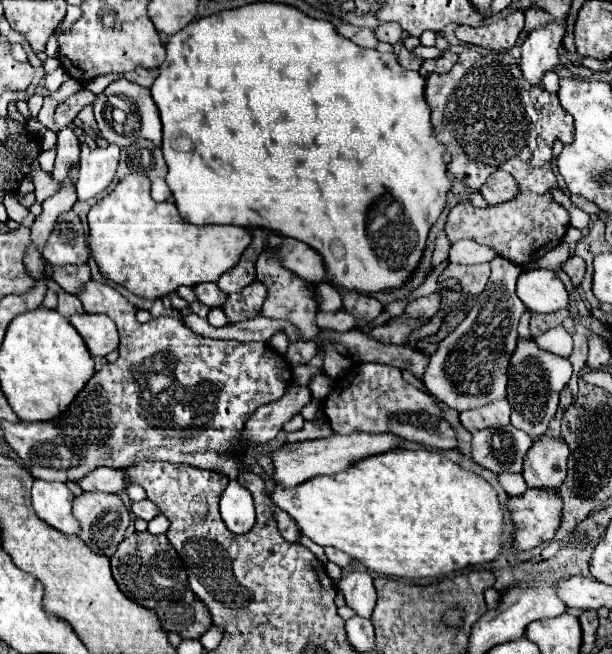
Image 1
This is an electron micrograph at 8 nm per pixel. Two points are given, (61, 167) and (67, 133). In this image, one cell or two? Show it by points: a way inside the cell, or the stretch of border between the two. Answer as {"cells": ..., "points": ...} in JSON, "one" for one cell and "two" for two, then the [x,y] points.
{"cells":"one","points":[[66,150]]}

